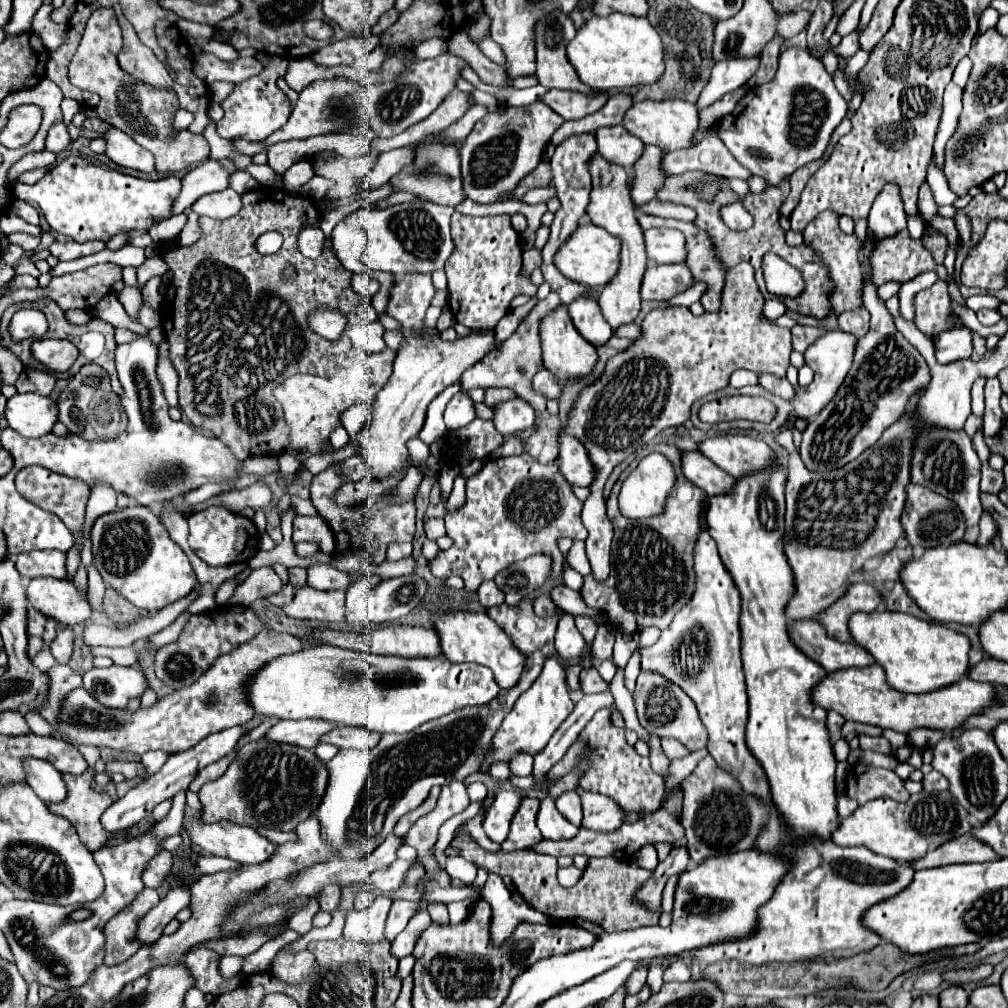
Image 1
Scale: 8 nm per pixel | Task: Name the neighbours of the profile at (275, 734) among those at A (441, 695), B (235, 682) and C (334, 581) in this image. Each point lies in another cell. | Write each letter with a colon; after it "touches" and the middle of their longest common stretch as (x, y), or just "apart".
A: touches (311, 718)
B: apart
C: apart

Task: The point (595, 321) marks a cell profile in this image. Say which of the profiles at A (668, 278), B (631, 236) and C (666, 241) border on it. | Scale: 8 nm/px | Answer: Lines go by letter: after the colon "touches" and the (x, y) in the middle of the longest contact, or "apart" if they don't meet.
A: apart
B: touches (603, 317)
C: apart

